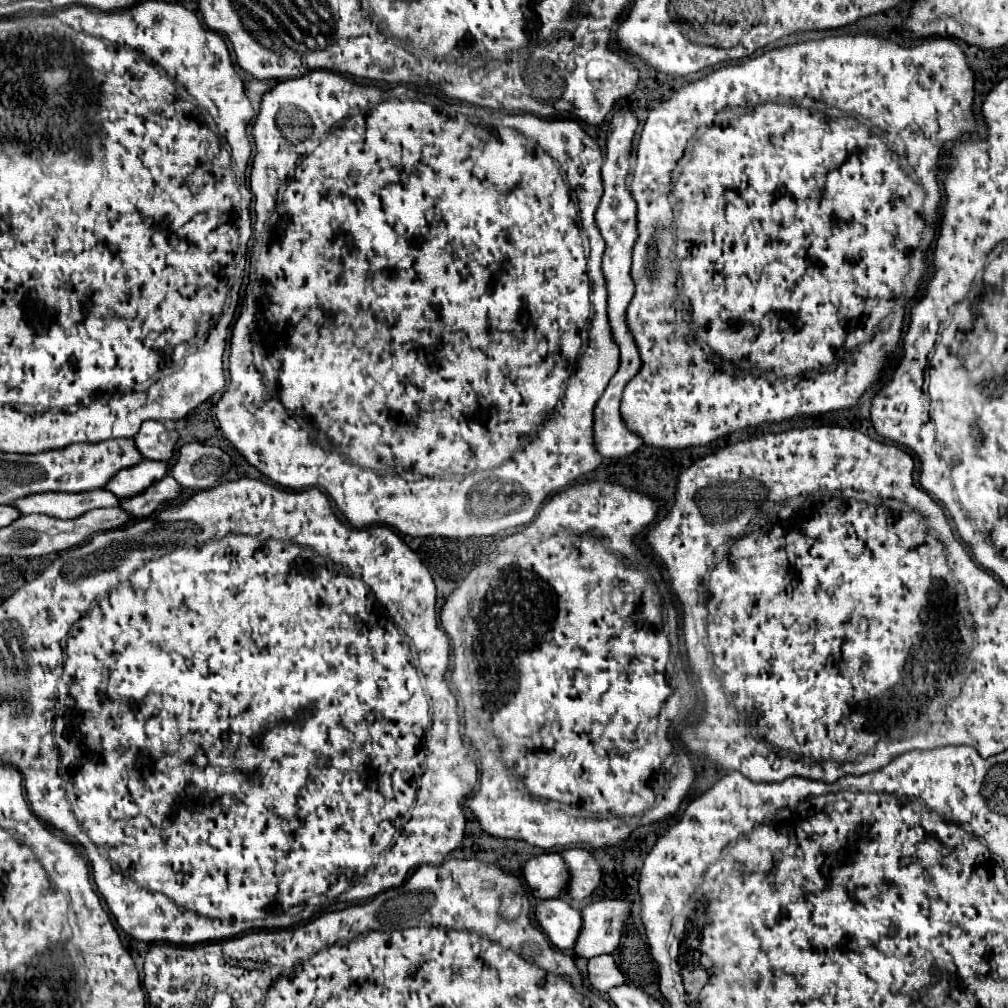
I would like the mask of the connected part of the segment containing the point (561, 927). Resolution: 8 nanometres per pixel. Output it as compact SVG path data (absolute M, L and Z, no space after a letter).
M544 900L536 906L536 920L558 950L572 950L582 926L580 910L560 900Z

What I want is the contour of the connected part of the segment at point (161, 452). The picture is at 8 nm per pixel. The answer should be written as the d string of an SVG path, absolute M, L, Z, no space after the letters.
M148 420L146 424L142 424L134 442L146 460L168 462L176 452L178 438L180 434L176 430L168 430L162 422Z

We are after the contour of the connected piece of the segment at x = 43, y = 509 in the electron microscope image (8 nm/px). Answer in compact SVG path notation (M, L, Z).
M94 490L94 492L78 492L78 494L62 494L62 492L44 492L32 494L22 500L16 500L16 506L22 514L48 514L56 518L78 518L82 512L92 508L118 506L120 498L110 490Z

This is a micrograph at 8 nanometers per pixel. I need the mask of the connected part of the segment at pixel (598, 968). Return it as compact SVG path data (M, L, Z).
M612 954L592 958L588 962L588 972L590 972L592 986L600 992L608 992L614 986L626 984L626 976L620 972L620 968L618 968Z

